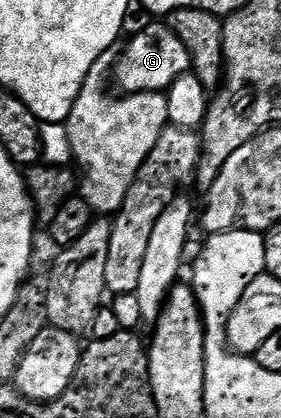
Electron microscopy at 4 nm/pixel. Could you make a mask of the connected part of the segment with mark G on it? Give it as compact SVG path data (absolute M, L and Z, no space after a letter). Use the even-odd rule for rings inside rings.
M151 21L144 31L139 31L127 43L123 55L118 56L117 62L113 68L113 79L117 84L118 90L128 95L136 95L137 93L145 93L146 91L166 92L173 85L173 81L177 81L183 75L190 75L193 71L193 60L189 49L185 49L185 41L181 41L181 37L177 37L177 33L173 33L173 29L163 21Z

